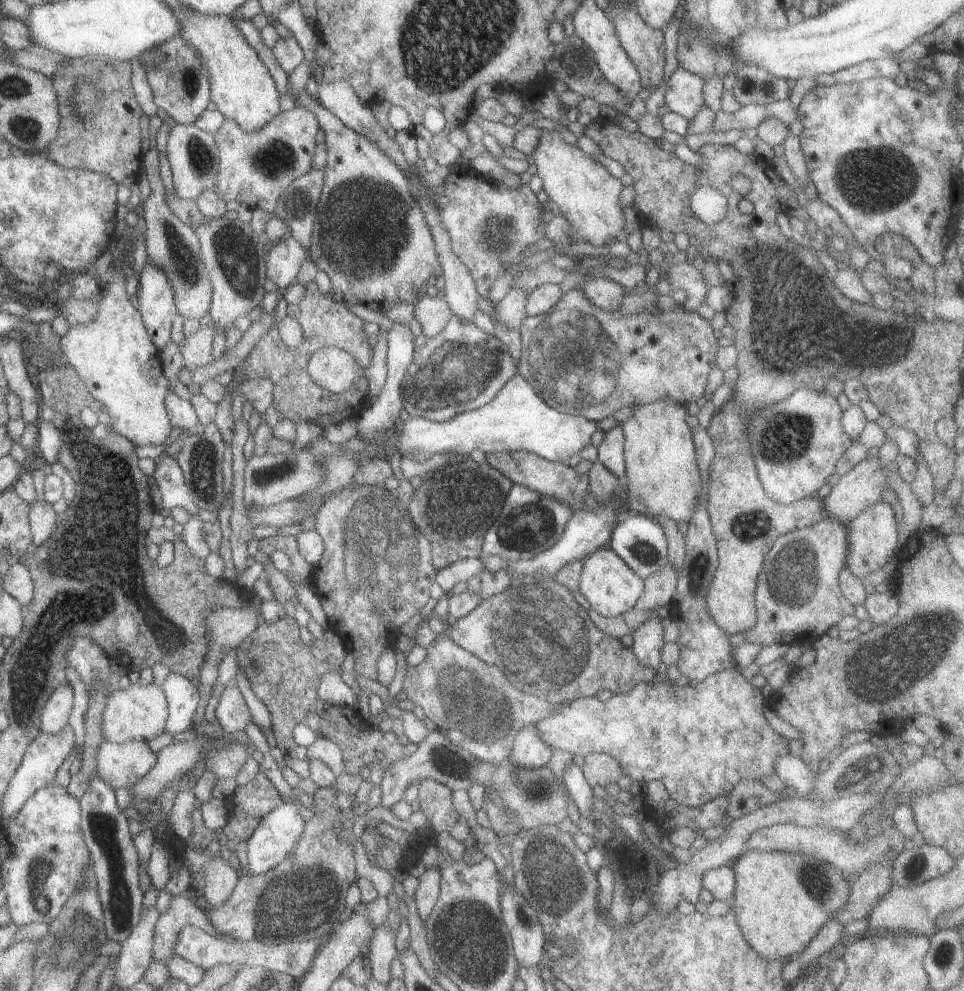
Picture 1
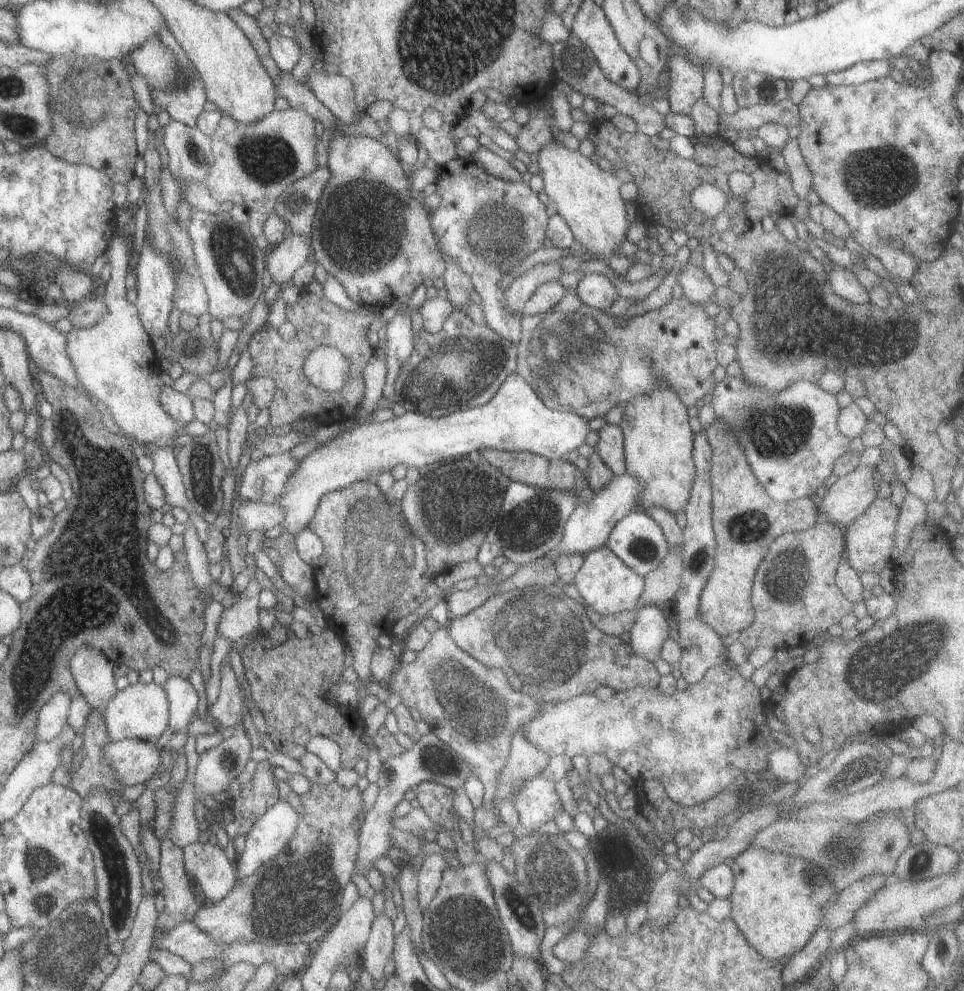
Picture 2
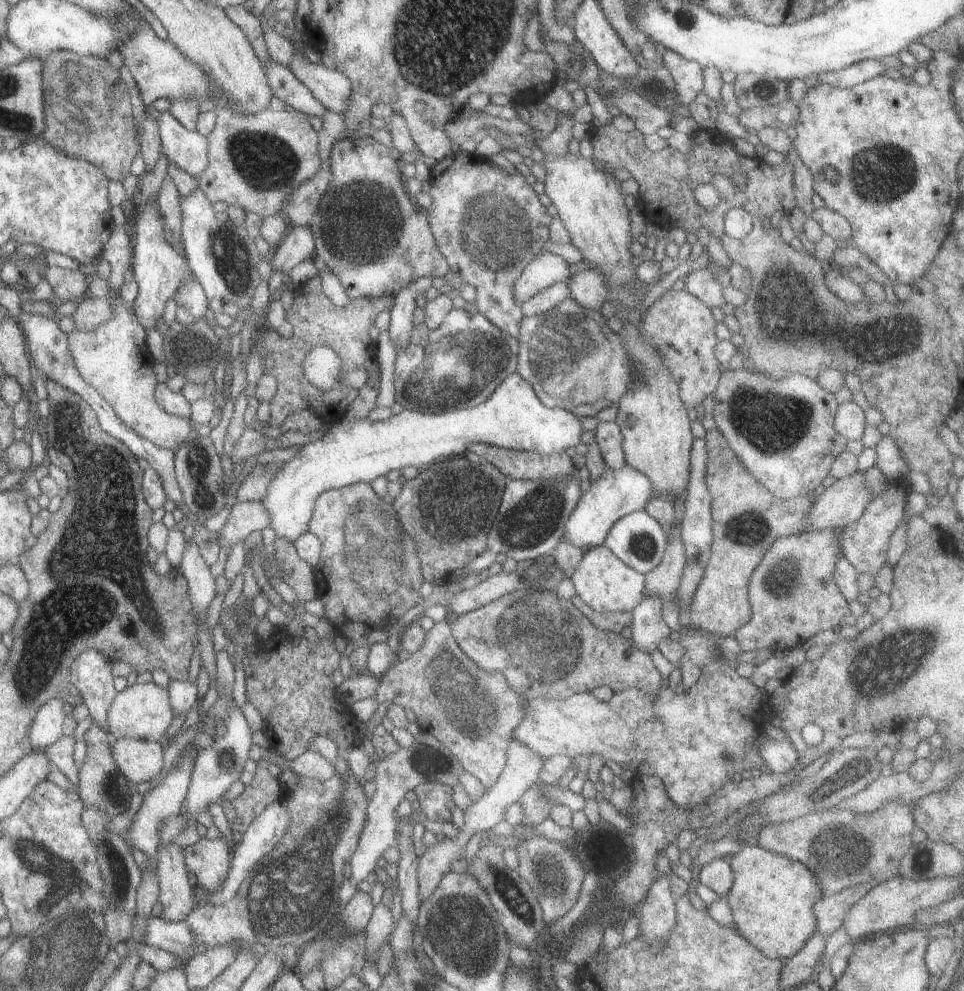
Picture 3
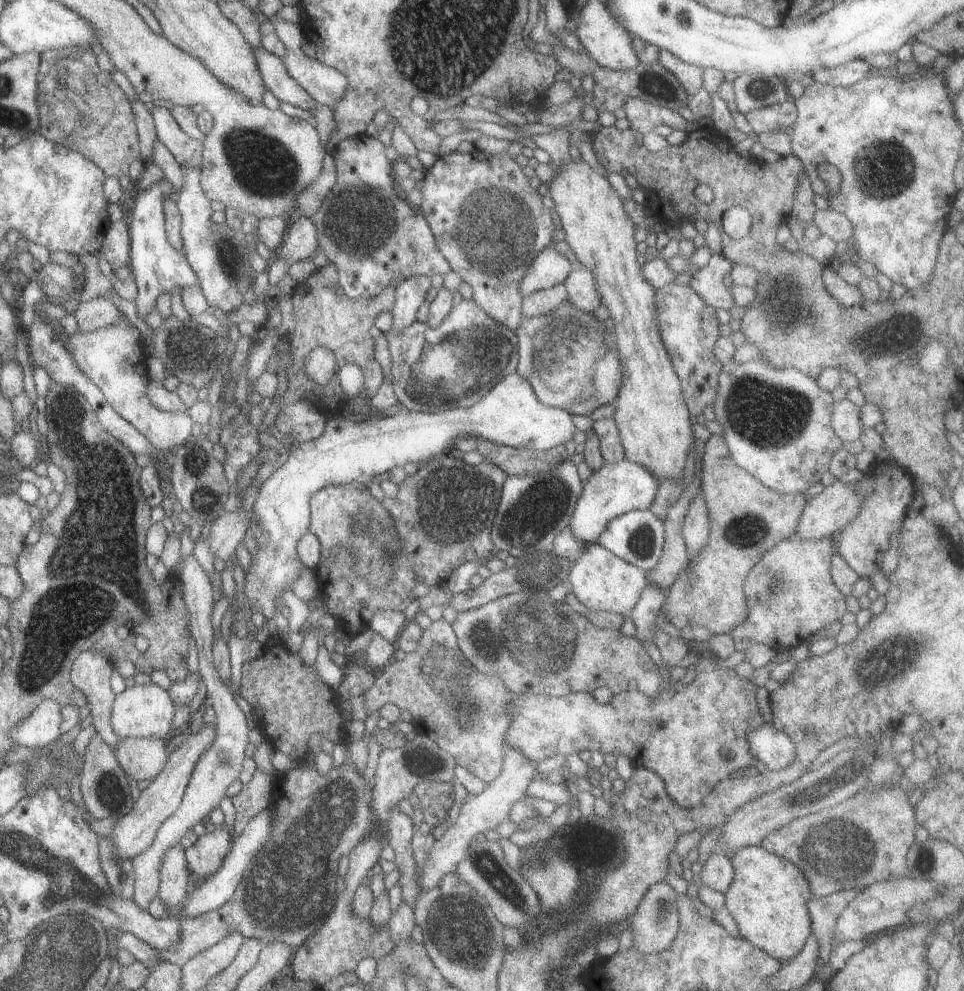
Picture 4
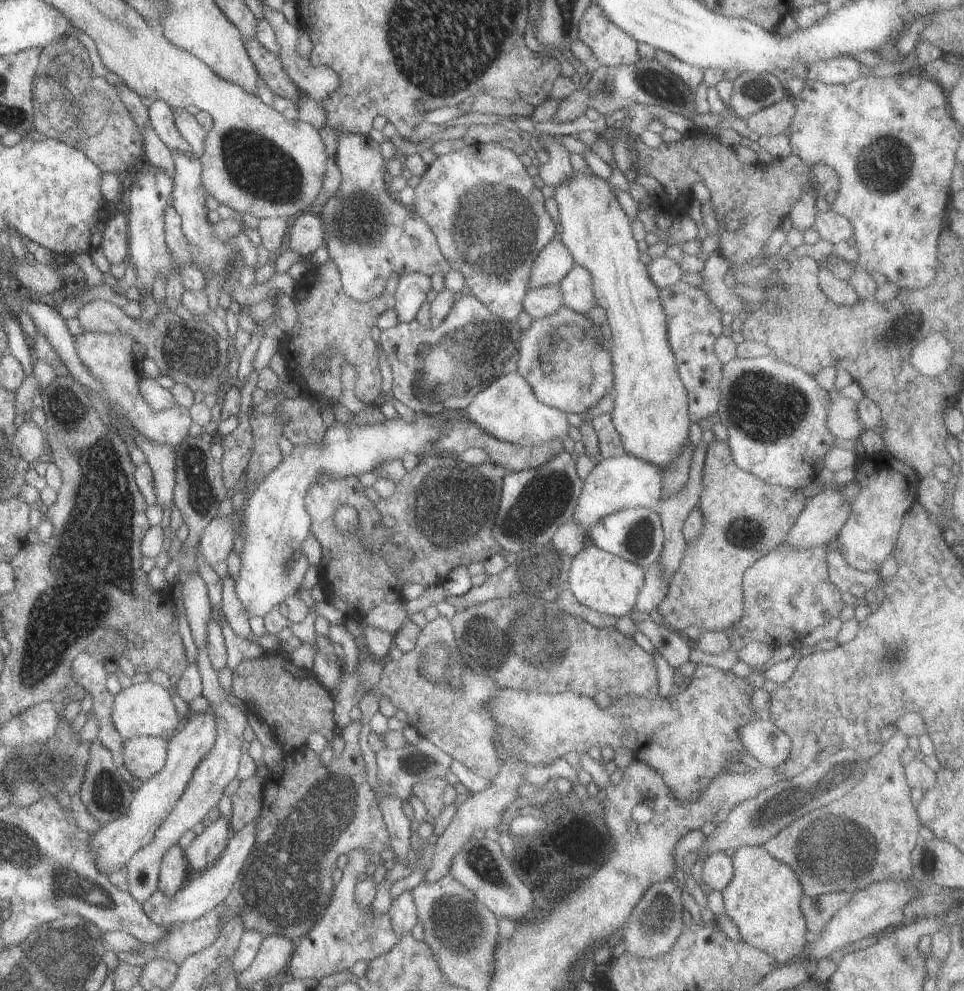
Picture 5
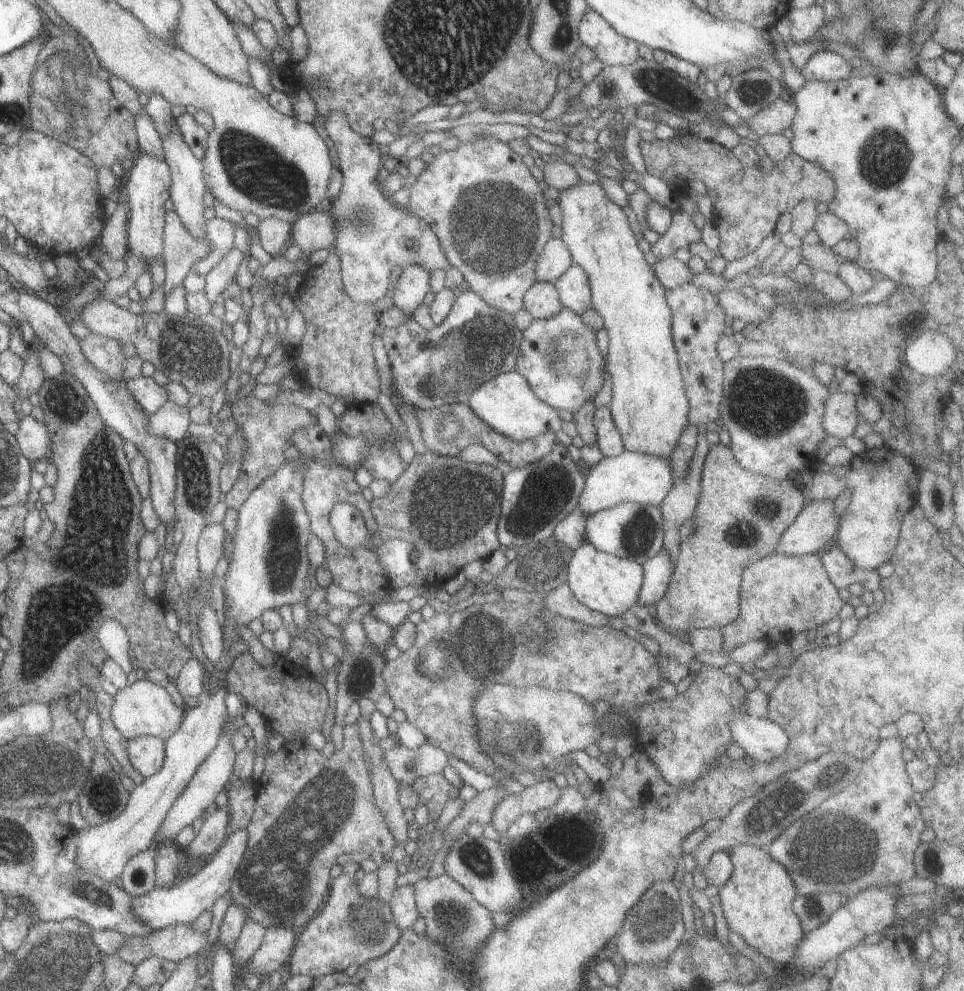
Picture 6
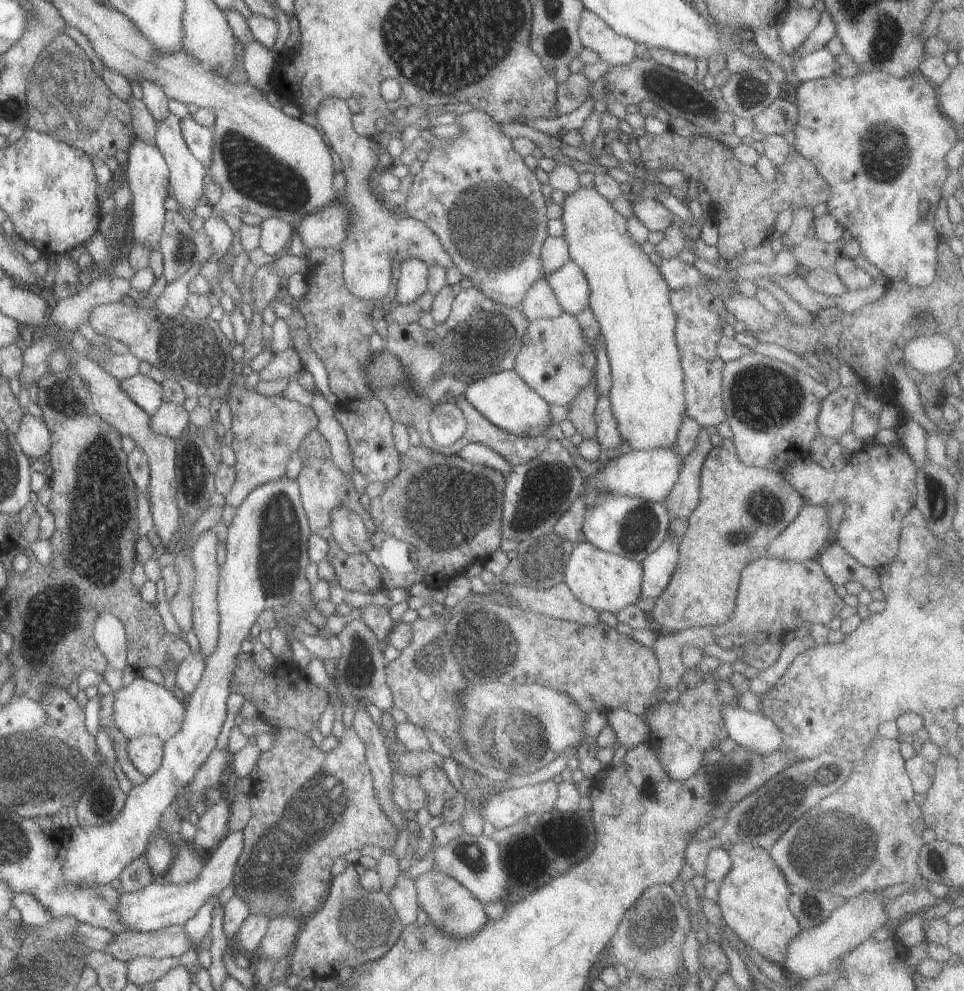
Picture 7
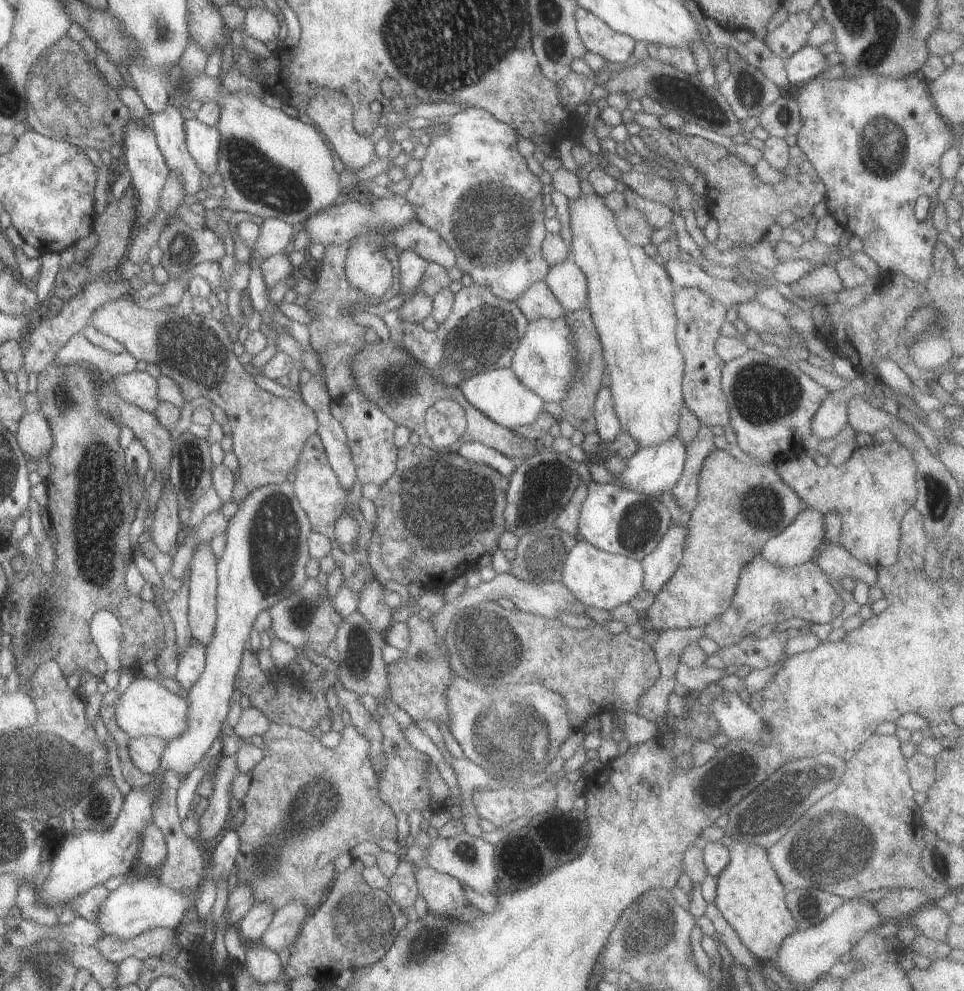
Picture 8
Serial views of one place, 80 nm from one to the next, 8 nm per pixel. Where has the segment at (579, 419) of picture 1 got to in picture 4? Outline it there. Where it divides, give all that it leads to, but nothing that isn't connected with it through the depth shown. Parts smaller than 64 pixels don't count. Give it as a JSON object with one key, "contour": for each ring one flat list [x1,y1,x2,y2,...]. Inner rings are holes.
{"contour":[[516,372,509,373,499,379,475,404,468,407,455,407,441,412,415,412,401,408,393,416,384,418,362,418,351,421,344,417,333,418,325,423,322,433,310,441,293,443,285,450,285,455,279,462,279,467,261,484,250,511,256,518,256,533,269,534,267,544,258,546,253,560,250,560,247,574,243,581,243,594,249,600,249,608,262,612,265,620,273,616,277,598,297,578,299,569,303,566,298,561,295,545,308,532,310,516,308,500,325,485,342,485,355,481,368,485,370,480,377,480,381,474,393,467,402,467,405,463,415,463,423,466,427,460,439,453,447,453,451,449,455,437,471,435,508,447,523,447,536,451,546,451,569,442,573,432,577,431,571,415,557,407,546,407,534,395,532,386,527,379]]}

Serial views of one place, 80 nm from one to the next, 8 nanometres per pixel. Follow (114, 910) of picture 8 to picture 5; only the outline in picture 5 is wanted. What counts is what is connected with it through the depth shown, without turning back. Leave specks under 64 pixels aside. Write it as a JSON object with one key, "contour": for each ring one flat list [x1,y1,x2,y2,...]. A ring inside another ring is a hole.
{"contour":[[253,819,243,828,231,833,226,840,225,848,220,852,215,862,199,871,197,878,191,878,185,886,170,896,161,894,157,890,150,894,141,904,143,912,151,919,151,922,161,926,170,925,174,922,189,922,214,909,229,894,233,883,243,868,243,863,247,860,251,849,254,848,255,839,256,820]]}

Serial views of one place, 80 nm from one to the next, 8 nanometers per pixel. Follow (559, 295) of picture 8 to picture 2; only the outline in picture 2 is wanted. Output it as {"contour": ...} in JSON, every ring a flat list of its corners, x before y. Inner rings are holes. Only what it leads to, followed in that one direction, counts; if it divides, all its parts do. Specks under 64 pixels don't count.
{"contour":[[585,273,571,291,587,306,602,311,606,311,619,297,617,289,607,277,597,273]]}

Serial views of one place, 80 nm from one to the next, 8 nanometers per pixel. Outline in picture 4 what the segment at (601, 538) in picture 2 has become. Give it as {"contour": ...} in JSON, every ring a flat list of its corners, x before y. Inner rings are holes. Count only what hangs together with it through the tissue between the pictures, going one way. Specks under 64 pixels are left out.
{"contour":[[625,458,616,463,604,462,582,485,582,492,577,497,568,522,571,534,584,542,585,546,595,543,612,518,633,509,647,509,655,496,657,485,648,470]]}

